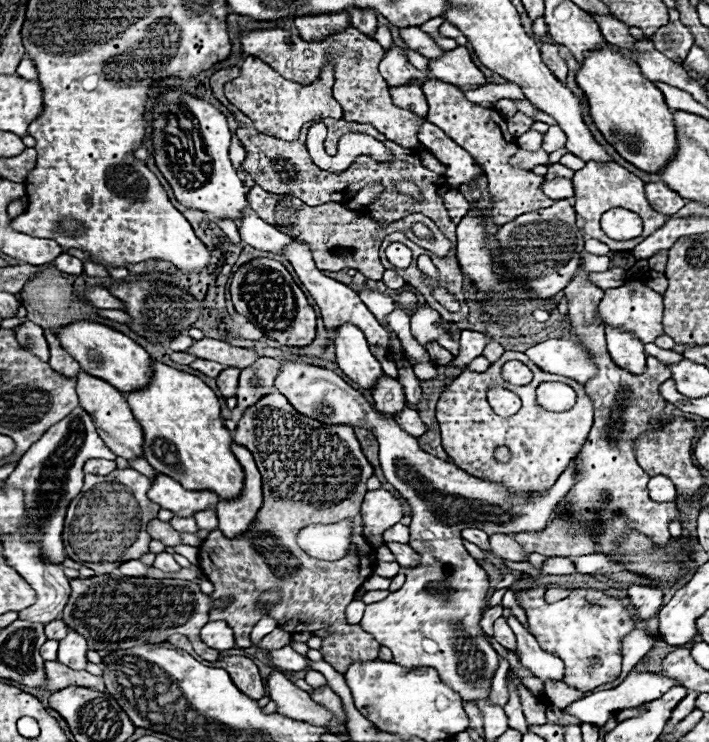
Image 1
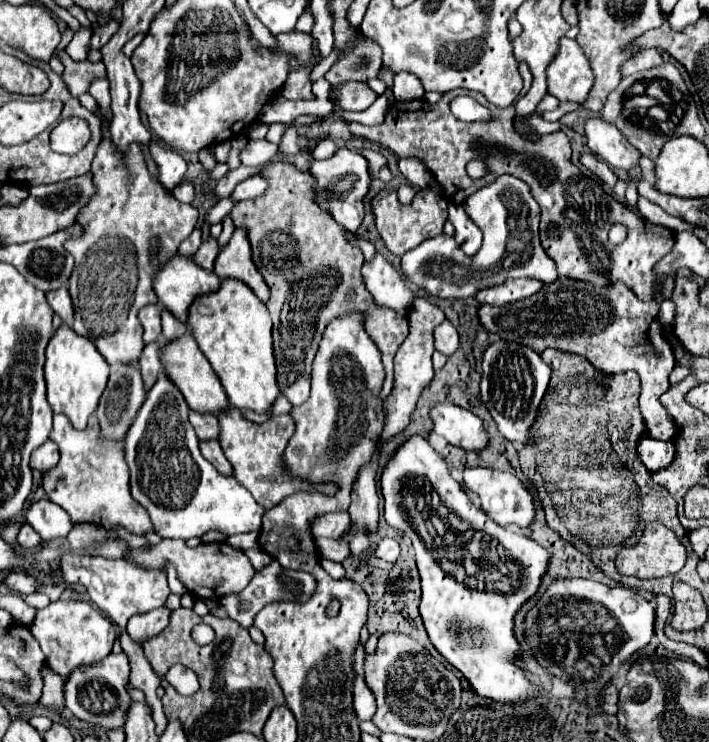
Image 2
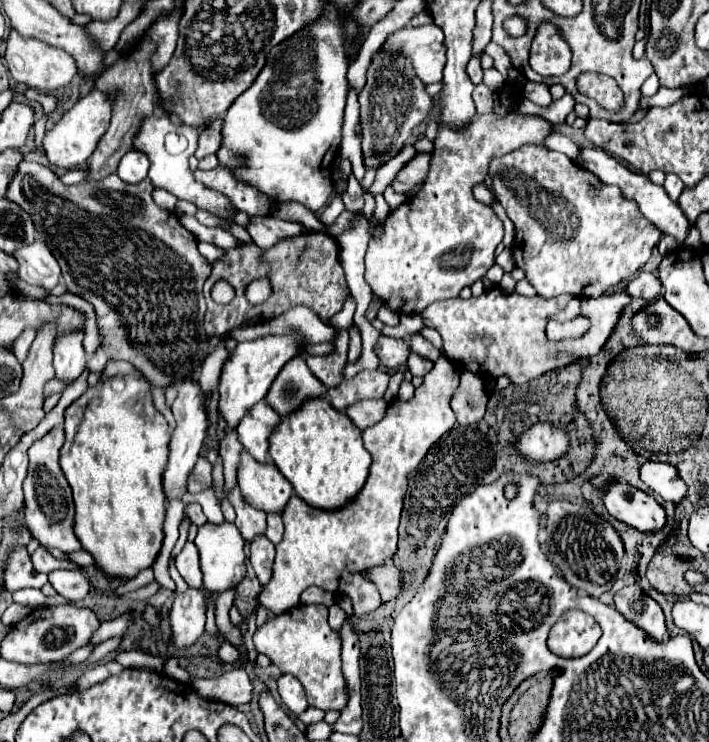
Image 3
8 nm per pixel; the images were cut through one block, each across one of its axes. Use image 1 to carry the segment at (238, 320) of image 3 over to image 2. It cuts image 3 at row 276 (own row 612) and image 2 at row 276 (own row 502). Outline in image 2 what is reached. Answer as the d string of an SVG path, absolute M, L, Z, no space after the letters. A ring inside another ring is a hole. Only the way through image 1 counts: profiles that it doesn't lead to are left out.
M276 162L264 172L264 178L268 180L270 188L264 196L256 200L236 202L236 206L230 212L230 218L236 228L246 228L248 240L252 246L252 262L256 264L258 272L270 286L270 300L268 300L268 312L274 322L274 356L276 356L276 368L278 368L278 386L282 394L294 404L300 406L310 396L310 372L312 372L312 360L316 354L316 348L322 340L324 328L338 316L344 316L348 312L362 312L364 314L364 328L368 336L374 340L378 350L382 352L382 364L386 368L386 380L382 384L382 400L388 398L392 386L394 386L394 372L392 372L392 360L400 344L406 340L408 334L408 322L400 314L396 314L392 308L380 308L372 294L366 290L360 268L364 264L364 256L360 248L352 246L342 236L342 226L330 216L330 212L322 210L316 202L316 182L312 174L298 170L292 162Z

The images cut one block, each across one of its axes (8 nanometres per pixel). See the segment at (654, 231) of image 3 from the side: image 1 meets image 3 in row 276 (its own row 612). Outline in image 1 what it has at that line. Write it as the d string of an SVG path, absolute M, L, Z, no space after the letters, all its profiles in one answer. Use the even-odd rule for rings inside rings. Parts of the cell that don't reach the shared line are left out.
M540 586L536 590L520 592L518 600L526 610L530 630L540 646L564 660L566 674L562 682L570 688L592 692L594 688L614 682L620 676L620 638L636 628L632 610L626 608L620 598L612 598L594 588L578 588L568 598L548 604L544 602L544 588Z

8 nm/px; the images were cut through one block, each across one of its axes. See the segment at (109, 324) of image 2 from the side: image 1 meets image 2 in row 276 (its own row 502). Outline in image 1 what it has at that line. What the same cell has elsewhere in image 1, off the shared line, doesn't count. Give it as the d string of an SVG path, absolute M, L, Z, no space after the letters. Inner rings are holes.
M114 470L106 476L98 476L98 474L86 474L84 476L84 488L82 492L70 502L70 508L66 512L66 520L64 520L64 532L62 532L62 540L66 546L66 554L72 560L80 560L80 562L110 562L110 570L114 570L118 564L128 562L128 560L138 560L142 554L148 552L148 544L150 544L150 536L146 532L146 526L150 520L154 520L158 516L160 506L154 504L152 500L148 500L146 492L150 490L150 480L146 476L142 476L136 470Z

